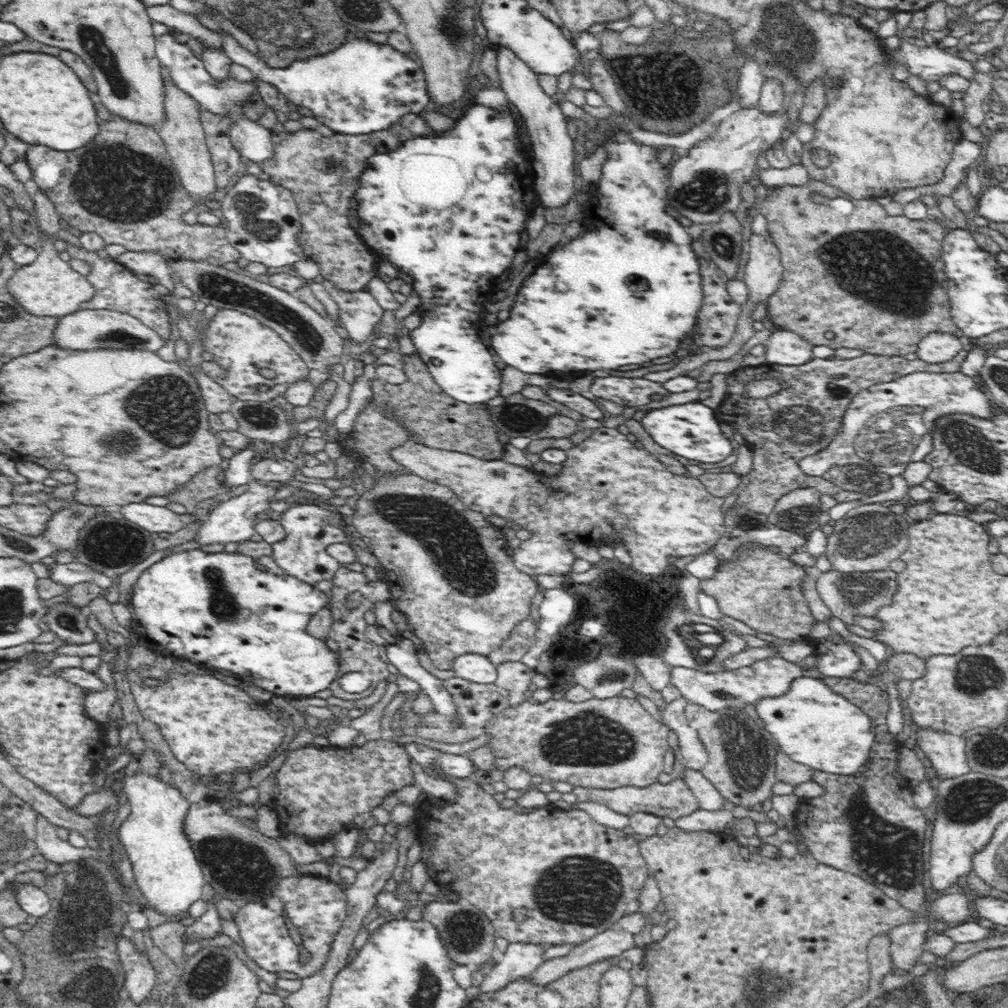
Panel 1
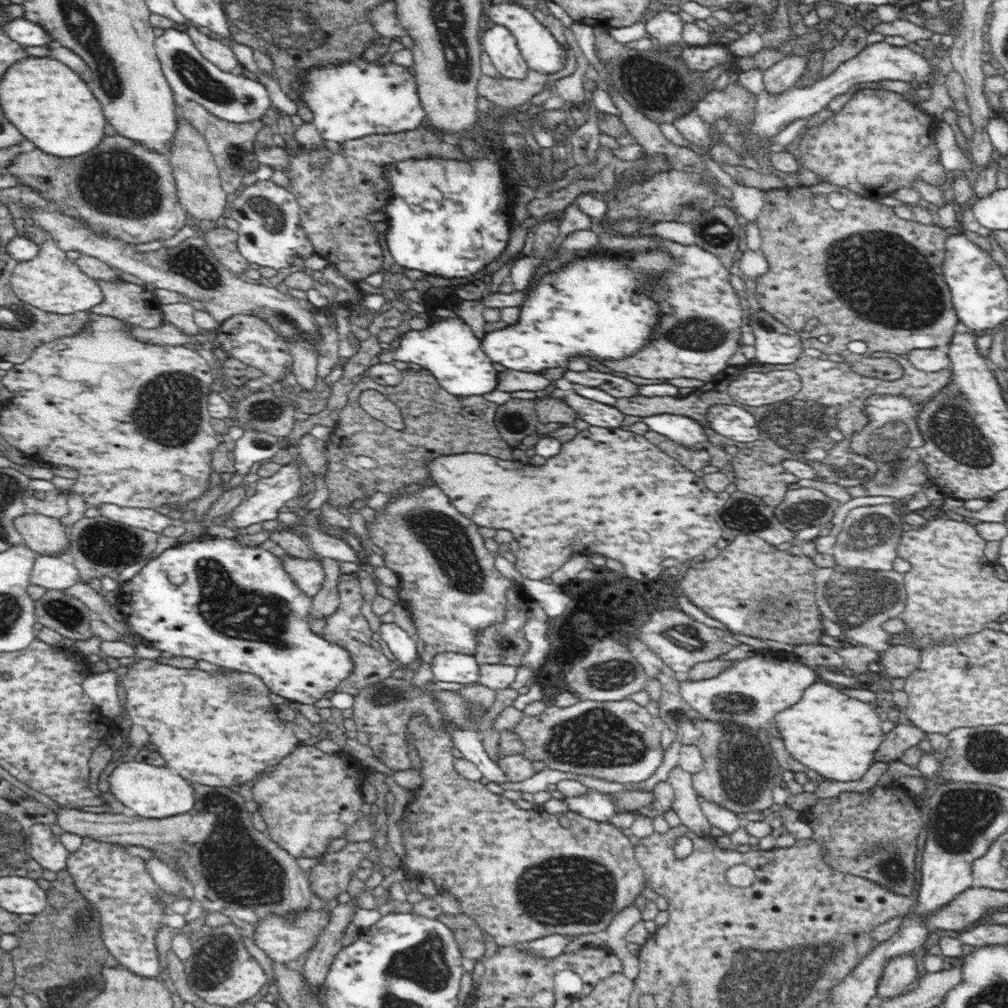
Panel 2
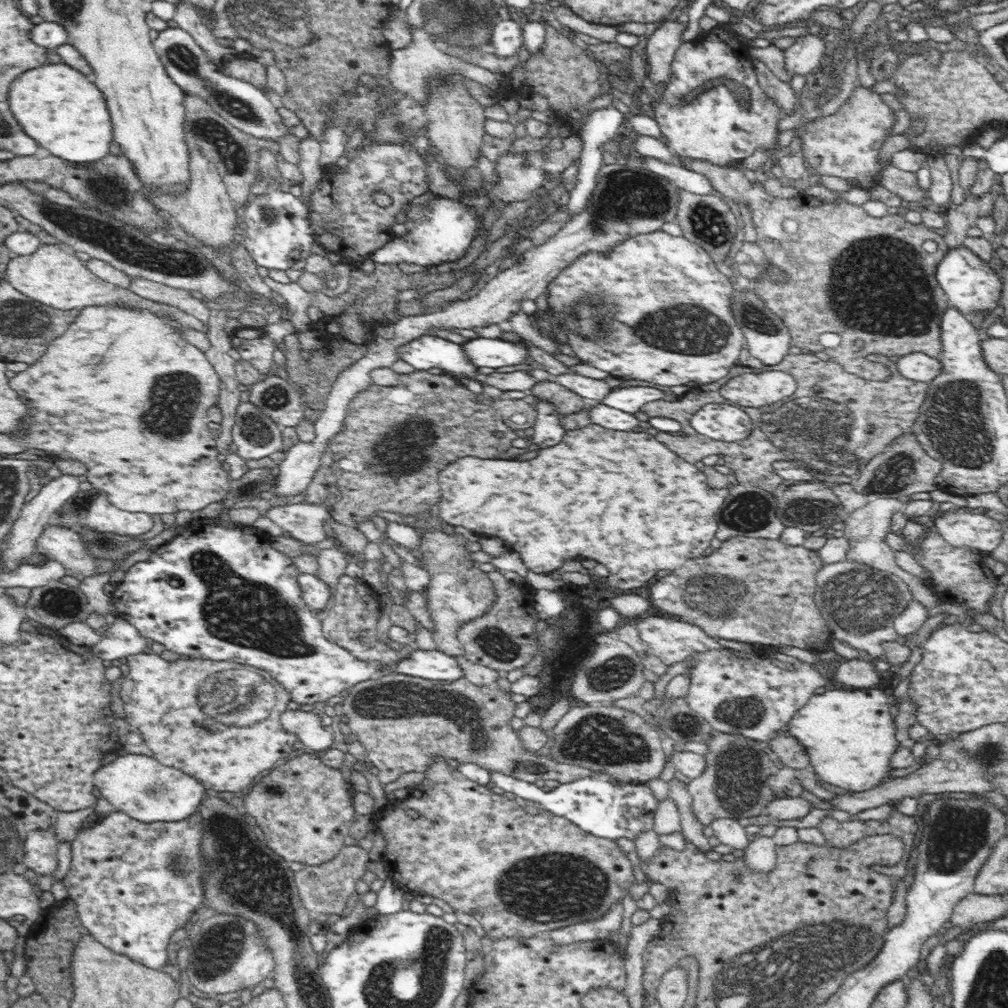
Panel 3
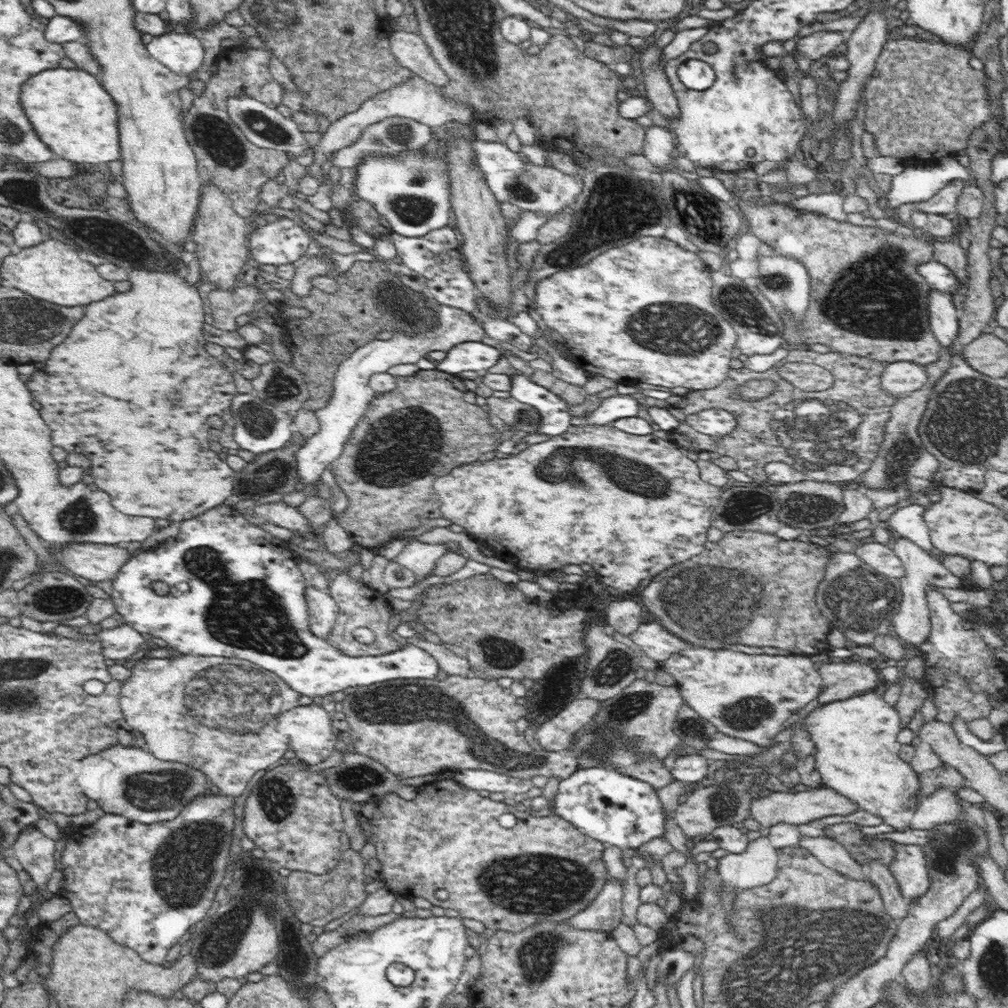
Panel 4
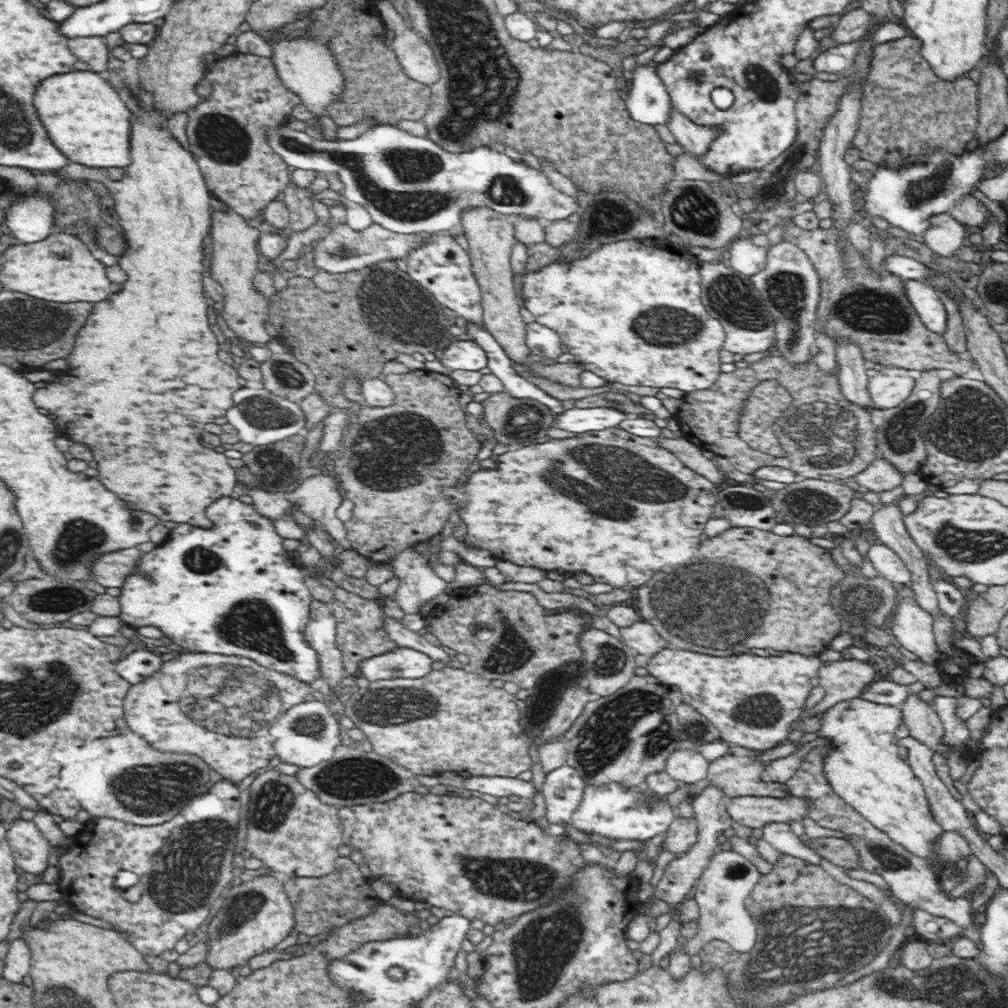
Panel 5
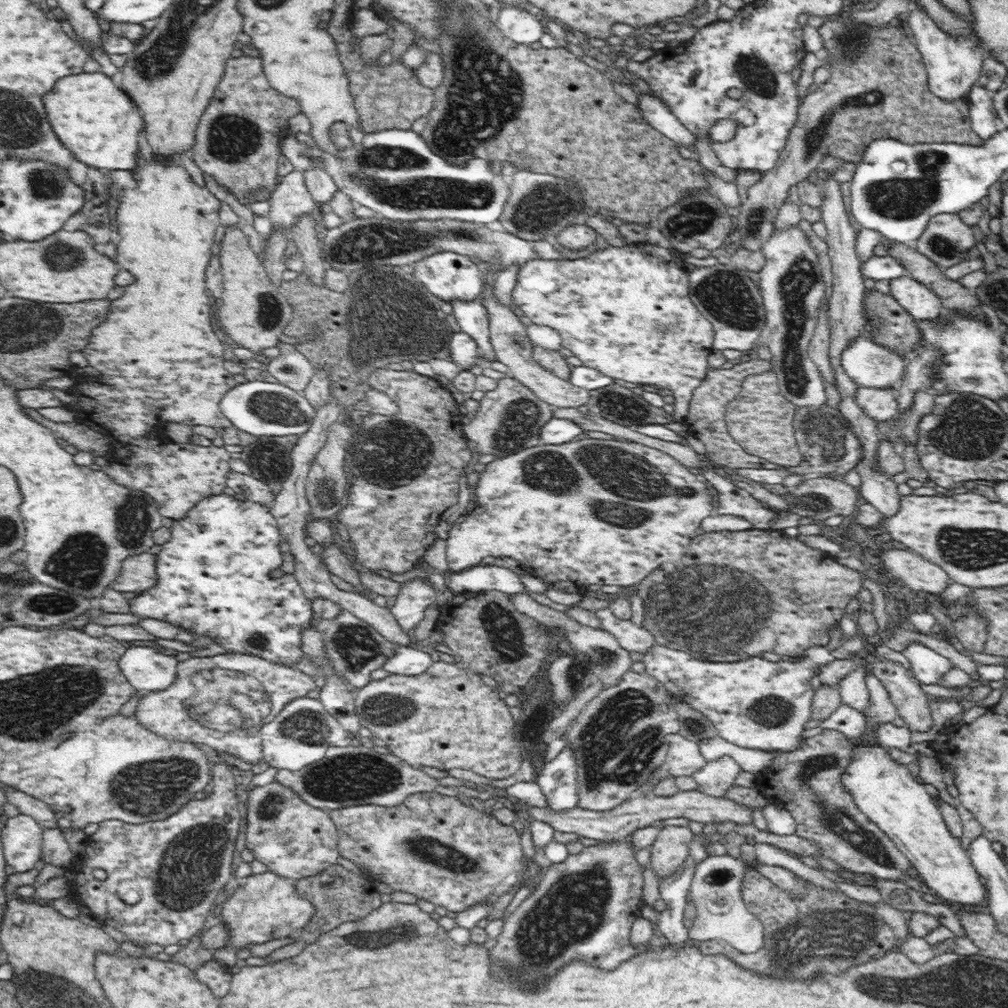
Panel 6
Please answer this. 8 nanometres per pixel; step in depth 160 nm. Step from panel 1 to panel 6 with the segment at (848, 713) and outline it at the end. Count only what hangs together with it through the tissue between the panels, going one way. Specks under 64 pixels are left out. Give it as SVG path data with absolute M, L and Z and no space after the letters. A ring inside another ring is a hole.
M872 672L867 673L866 687L870 695L868 706L865 710L865 731L860 742L853 744L854 756L852 762L846 765L845 771L842 772L841 783L850 793L851 799L856 806L869 818L874 824L880 827L898 847L898 850L904 853L904 856L911 862L913 870L918 873L923 882L931 888L931 892L946 903L953 904L956 902L957 907L967 908L965 904L983 904L986 905L986 888L980 882L979 872L974 868L968 852L962 849L960 839L956 838L944 822L944 817L940 813L936 804L933 803L933 797L928 794L924 788L924 782L916 781L908 766L897 764L890 755L889 750L878 743L874 726L884 723L892 723L897 716L896 705L892 702L889 692Z

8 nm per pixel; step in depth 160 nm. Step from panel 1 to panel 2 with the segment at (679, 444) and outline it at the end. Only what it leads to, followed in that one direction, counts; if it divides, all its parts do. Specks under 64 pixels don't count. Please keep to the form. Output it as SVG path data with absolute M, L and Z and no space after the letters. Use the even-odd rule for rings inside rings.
M658 413L652 416L641 417L651 431L662 434L689 448L698 449L708 446L704 442L708 441L708 435L704 433L704 428L692 418L676 415L676 413Z

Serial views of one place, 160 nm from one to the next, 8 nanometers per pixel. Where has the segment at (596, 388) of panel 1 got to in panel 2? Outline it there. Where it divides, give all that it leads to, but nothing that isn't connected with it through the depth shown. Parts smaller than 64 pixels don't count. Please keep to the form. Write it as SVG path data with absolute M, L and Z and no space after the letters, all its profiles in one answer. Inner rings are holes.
M568 369L564 375L572 383L599 388L604 392L614 396L614 398L630 398L638 394L638 386L625 377L618 377L612 373L602 373L600 371L582 371L576 372Z

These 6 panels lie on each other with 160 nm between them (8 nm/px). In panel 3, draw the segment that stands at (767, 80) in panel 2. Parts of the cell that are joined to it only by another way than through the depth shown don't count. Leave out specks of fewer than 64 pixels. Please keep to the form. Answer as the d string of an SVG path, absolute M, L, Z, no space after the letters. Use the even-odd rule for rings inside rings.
M807 35L796 38L794 44L784 51L786 70L794 76L807 76L822 63L825 49L822 37Z

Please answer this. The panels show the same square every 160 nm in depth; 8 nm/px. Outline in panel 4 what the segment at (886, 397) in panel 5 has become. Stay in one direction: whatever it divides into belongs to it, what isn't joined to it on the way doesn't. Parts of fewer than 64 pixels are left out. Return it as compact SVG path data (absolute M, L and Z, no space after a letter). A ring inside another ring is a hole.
M894 361L887 363L882 372L882 388L894 398L904 396L912 391L920 389L926 380L928 373L924 365L916 364L916 361Z

